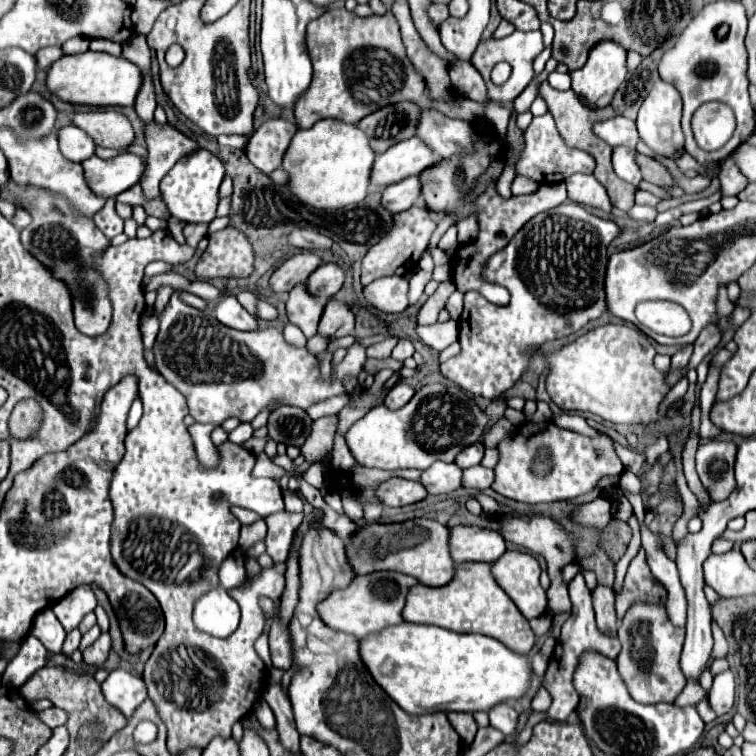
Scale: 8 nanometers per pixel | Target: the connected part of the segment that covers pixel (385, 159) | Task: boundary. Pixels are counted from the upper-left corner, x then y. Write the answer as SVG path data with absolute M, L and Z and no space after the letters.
M419 138L403 140L401 144L395 144L387 152L375 156L369 182L371 186L385 188L419 174L435 162L439 162L439 156L435 156Z

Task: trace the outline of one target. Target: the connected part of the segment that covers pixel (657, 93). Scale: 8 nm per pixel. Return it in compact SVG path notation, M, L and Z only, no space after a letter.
M657 80L647 94L647 98L641 104L639 116L637 116L637 130L641 140L655 152L667 158L675 158L679 150L685 150L685 136L681 130L681 96L673 88L673 84L667 84L663 80Z

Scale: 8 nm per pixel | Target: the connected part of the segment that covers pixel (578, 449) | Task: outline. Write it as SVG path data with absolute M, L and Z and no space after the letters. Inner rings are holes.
M551 420L525 422L523 426L519 426L515 434L511 434L509 438L503 438L497 444L497 452L499 452L499 462L493 468L495 482L491 488L497 494L523 504L541 504L541 502L577 498L581 494L589 494L597 486L601 476L623 472L623 464L609 436L599 434L597 438L589 438L571 430L561 430ZM541 446L547 446L553 454L553 470L543 478L535 476L529 470L529 464L535 458L535 448L541 448ZM597 448L601 448L601 456L595 454Z

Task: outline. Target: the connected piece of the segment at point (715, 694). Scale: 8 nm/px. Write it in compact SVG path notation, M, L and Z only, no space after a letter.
M725 670L715 676L713 686L709 690L709 706L717 716L723 716L731 710L735 696L735 676L731 670Z

